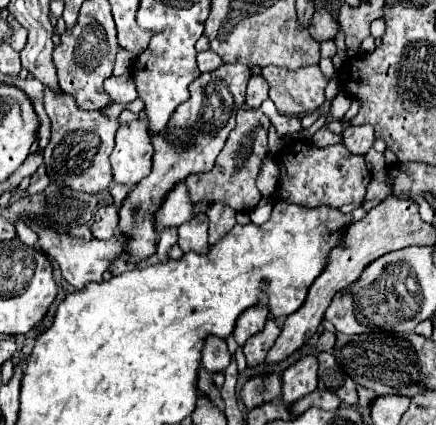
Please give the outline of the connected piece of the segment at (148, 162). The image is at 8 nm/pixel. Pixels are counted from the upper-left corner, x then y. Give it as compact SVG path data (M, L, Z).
M142 120L120 124L116 132L116 148L110 154L114 182L136 186L152 170L152 142L148 124Z

